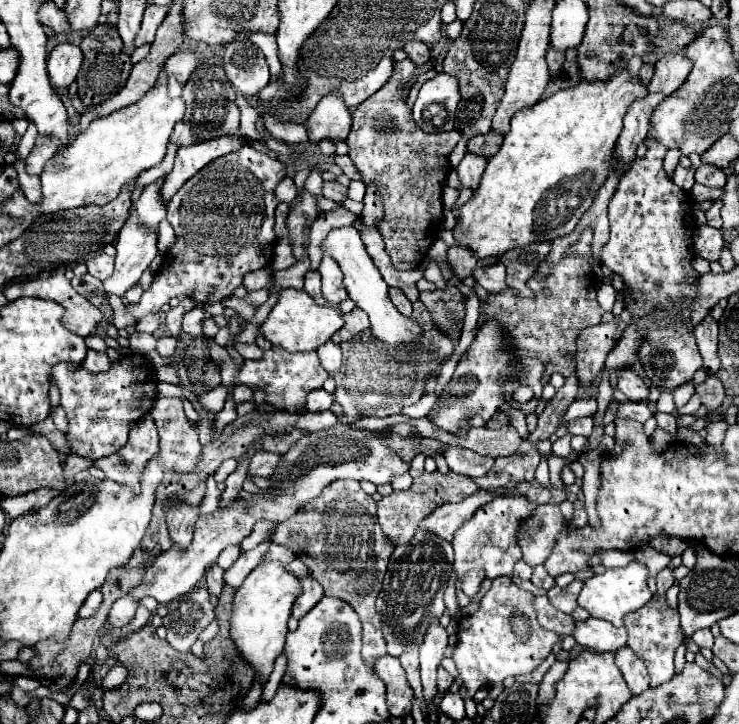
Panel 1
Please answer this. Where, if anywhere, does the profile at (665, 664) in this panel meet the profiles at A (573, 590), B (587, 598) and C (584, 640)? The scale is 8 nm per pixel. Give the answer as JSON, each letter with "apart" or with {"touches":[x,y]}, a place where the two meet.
{"A":"apart","B":{"touches":[635,609]},"C":{"touches":[626,636]}}

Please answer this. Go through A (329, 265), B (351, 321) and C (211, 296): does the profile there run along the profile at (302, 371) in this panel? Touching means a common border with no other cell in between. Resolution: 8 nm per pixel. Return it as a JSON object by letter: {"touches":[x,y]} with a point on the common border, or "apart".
{"A":"apart","B":"apart","C":"apart"}

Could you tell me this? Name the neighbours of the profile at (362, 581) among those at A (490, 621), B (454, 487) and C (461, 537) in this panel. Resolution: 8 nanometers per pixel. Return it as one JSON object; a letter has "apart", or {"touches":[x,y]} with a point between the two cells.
{"A":"apart","B":{"touches":[380,526]},"C":"apart"}

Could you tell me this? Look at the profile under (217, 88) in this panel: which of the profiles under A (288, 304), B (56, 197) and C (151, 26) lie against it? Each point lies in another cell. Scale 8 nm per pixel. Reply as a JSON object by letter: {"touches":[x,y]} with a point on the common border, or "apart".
{"A":"apart","B":{"touches":[181,118]},"C":"apart"}

